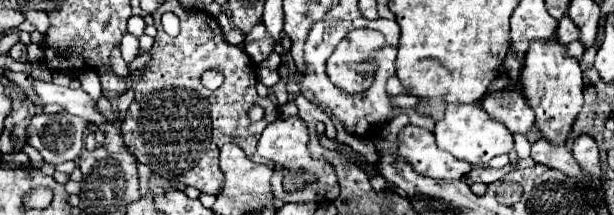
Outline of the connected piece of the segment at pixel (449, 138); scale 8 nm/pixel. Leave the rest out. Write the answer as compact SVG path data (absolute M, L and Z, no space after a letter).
M449 103L445 109L445 117L435 123L433 131L437 139L437 147L443 151L449 151L453 157L467 161L467 163L489 163L495 155L509 153L513 147L513 135L507 133L505 125L499 125L497 121L491 121L483 107L479 103L471 105L455 105Z

